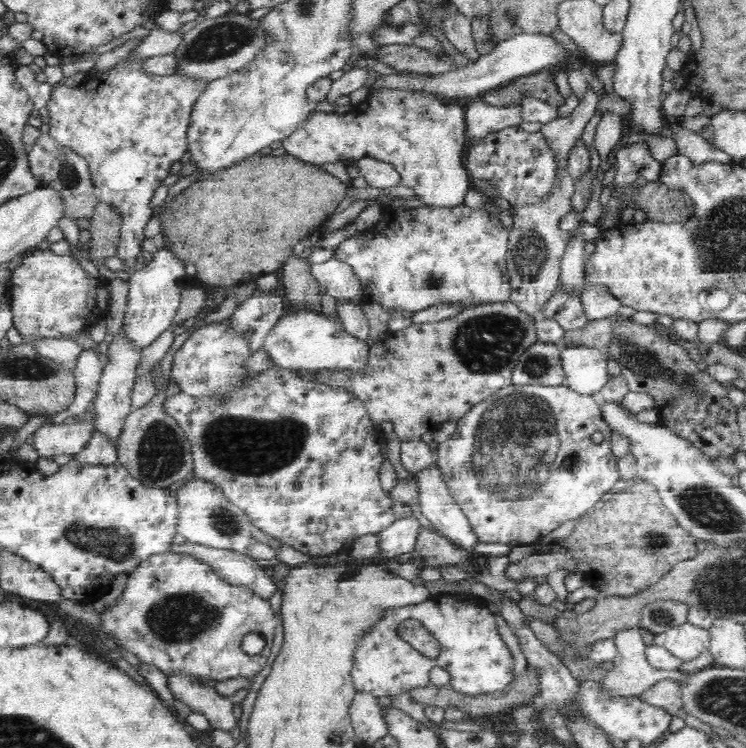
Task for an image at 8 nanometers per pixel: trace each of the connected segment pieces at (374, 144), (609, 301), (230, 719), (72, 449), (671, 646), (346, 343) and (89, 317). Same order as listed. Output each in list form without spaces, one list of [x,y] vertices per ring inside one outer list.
[[[380,89],[371,92],[367,98],[354,109],[343,115],[312,112],[311,116],[290,134],[282,145],[287,154],[304,163],[323,166],[329,163],[344,163],[352,159],[373,157],[394,166],[401,175],[402,184],[414,188],[416,196],[428,207],[457,207],[464,204],[466,190],[470,188],[471,178],[463,168],[462,152],[467,144],[465,128],[465,111],[462,103],[444,97],[423,94],[422,92],[405,92],[402,89]]]
[[[588,283],[581,294],[582,307],[588,321],[613,317],[623,304],[599,284]]]
[[[170,675],[167,684],[173,696],[190,707],[194,713],[205,715],[210,726],[223,731],[234,730],[240,721],[234,718],[232,701],[206,687],[198,679]]]
[[[43,420],[31,440],[40,457],[76,455],[84,450],[96,432],[94,422],[66,421],[60,424]]]
[[[686,622],[682,626],[669,628],[660,638],[664,647],[682,661],[692,661],[709,651],[710,633]]]
[[[284,300],[286,312],[267,334],[264,350],[270,354],[274,366],[292,372],[310,375],[319,370],[340,370],[362,374],[368,364],[369,348],[366,341],[361,341],[345,330],[342,322],[323,312],[292,311],[288,300]]]
[[[50,249],[30,250],[22,255],[21,263],[11,271],[6,285],[13,310],[13,326],[21,334],[22,342],[82,338],[98,320],[105,319],[110,302],[106,281],[92,278],[76,259],[56,255]]]

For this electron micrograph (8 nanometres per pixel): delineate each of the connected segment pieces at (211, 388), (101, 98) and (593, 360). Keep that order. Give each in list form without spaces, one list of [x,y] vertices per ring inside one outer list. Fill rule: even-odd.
[[[208,319],[203,325],[196,327],[188,339],[175,352],[171,362],[171,380],[180,386],[180,391],[190,396],[206,396],[206,394],[224,394],[230,388],[257,376],[257,372],[245,369],[245,362],[252,352],[248,349],[248,341],[242,335],[234,335],[226,324],[230,319],[214,321]]]
[[[130,53],[106,72],[87,76],[79,87],[70,88],[65,84],[54,86],[47,103],[49,123],[44,128],[56,144],[70,148],[74,154],[86,160],[94,186],[98,187],[99,200],[110,205],[122,217],[117,257],[125,262],[125,271],[130,273],[134,272],[135,263],[141,259],[139,255],[146,224],[152,218],[152,196],[160,182],[171,174],[171,166],[187,154],[188,130],[192,126],[194,106],[212,81],[183,76],[178,72],[164,76],[146,72],[143,66],[147,58]]]
[[[587,346],[561,347],[564,385],[580,394],[593,395],[609,382],[603,351]]]

